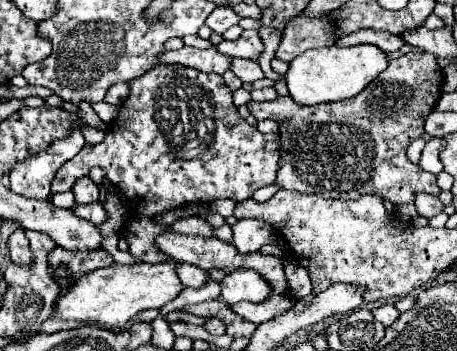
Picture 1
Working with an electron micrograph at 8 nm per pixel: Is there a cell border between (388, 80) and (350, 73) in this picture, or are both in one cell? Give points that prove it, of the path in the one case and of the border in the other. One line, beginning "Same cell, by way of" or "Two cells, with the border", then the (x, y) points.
Two cells, with the border (289, 95), (301, 106), (341, 102), (342, 100), (353, 98), (386, 70), (389, 60)

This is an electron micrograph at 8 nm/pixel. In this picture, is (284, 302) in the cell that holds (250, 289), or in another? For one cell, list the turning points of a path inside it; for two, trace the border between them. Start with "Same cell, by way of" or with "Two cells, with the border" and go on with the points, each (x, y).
Two cells, with the border (231, 305), (238, 304), (242, 301), (252, 302), (254, 304), (261, 303), (266, 301), (271, 296), (272, 293)

